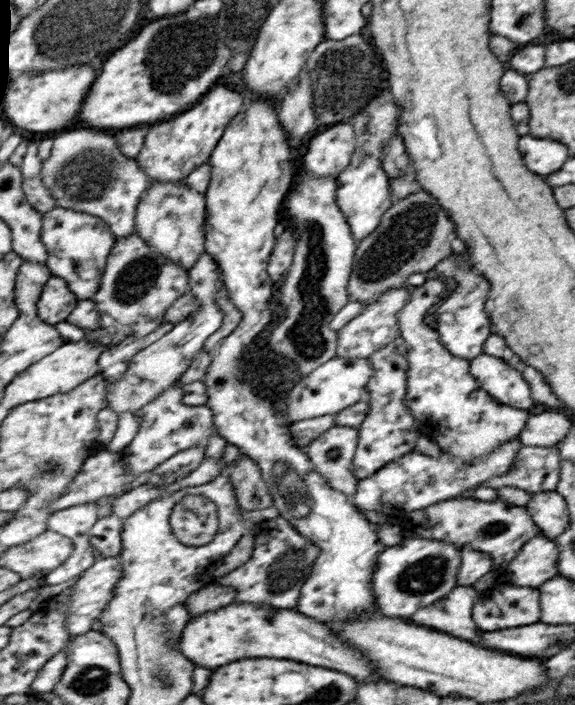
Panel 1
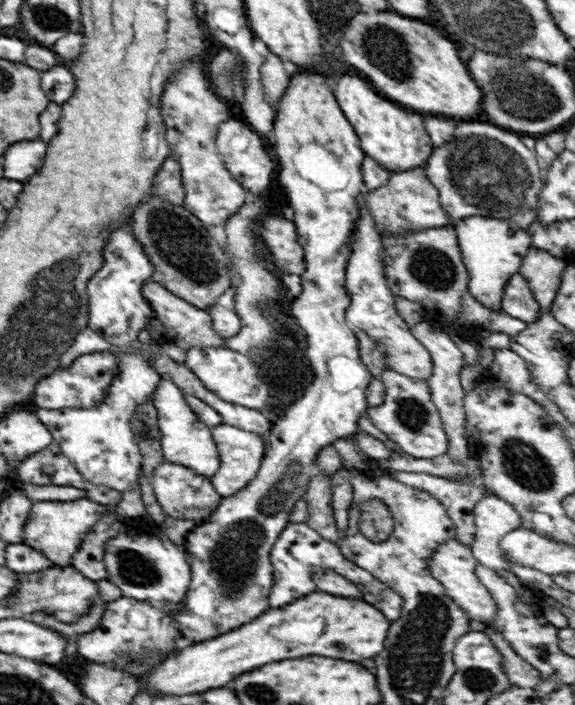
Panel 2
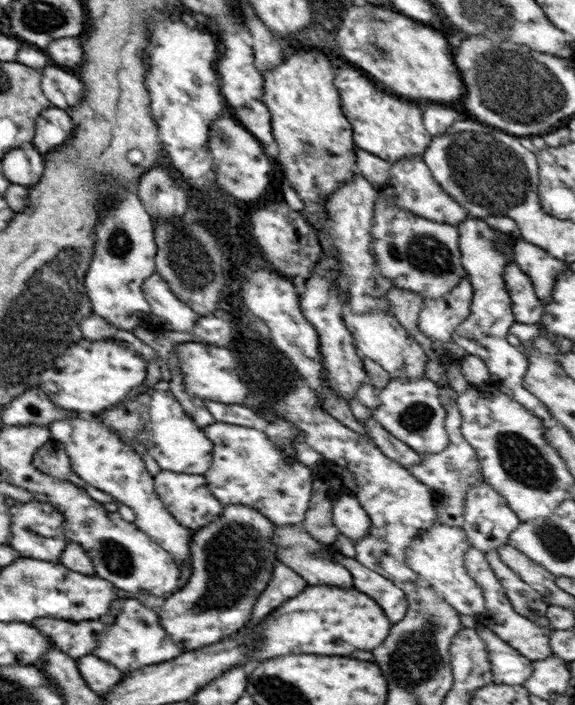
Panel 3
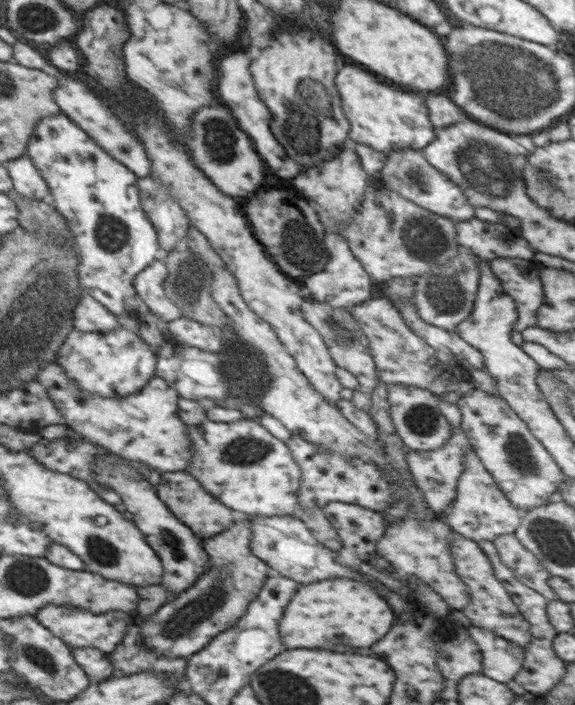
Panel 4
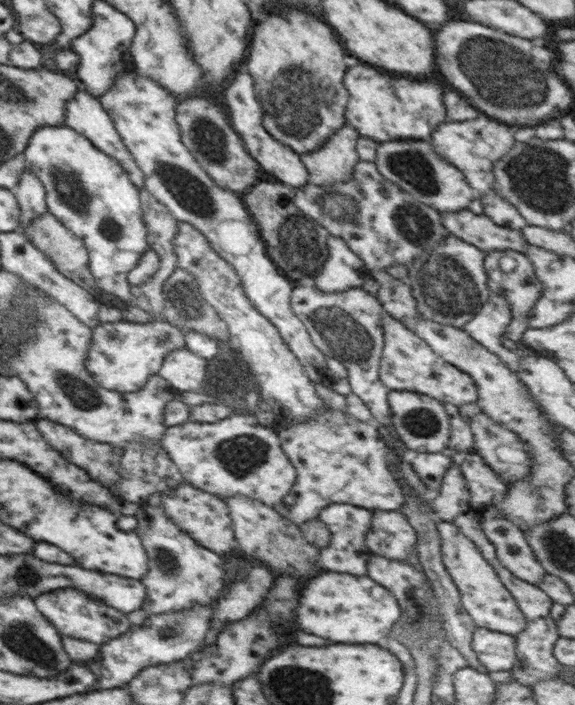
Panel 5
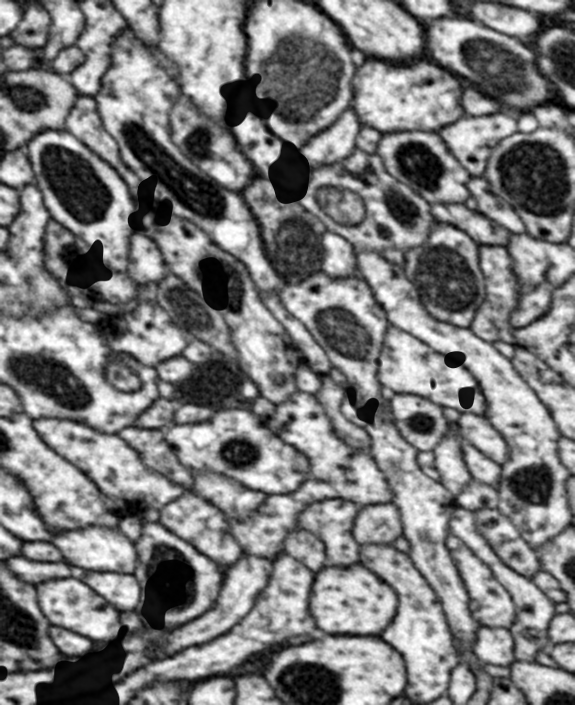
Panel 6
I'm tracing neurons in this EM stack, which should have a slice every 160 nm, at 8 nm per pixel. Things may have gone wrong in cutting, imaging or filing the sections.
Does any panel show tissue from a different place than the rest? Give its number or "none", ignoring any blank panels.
none

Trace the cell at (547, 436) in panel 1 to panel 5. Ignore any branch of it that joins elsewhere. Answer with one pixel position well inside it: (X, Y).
(27, 501)

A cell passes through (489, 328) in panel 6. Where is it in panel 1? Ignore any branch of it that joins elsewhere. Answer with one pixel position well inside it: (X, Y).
(55, 303)

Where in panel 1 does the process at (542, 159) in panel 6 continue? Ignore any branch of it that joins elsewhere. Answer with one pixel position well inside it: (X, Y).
(5, 201)

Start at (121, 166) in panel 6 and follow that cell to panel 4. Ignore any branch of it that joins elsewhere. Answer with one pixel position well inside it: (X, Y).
(75, 99)

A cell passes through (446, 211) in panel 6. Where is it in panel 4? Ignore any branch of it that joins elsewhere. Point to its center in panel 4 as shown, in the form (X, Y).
(489, 240)

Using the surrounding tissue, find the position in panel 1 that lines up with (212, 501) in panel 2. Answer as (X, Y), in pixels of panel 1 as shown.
(362, 501)

